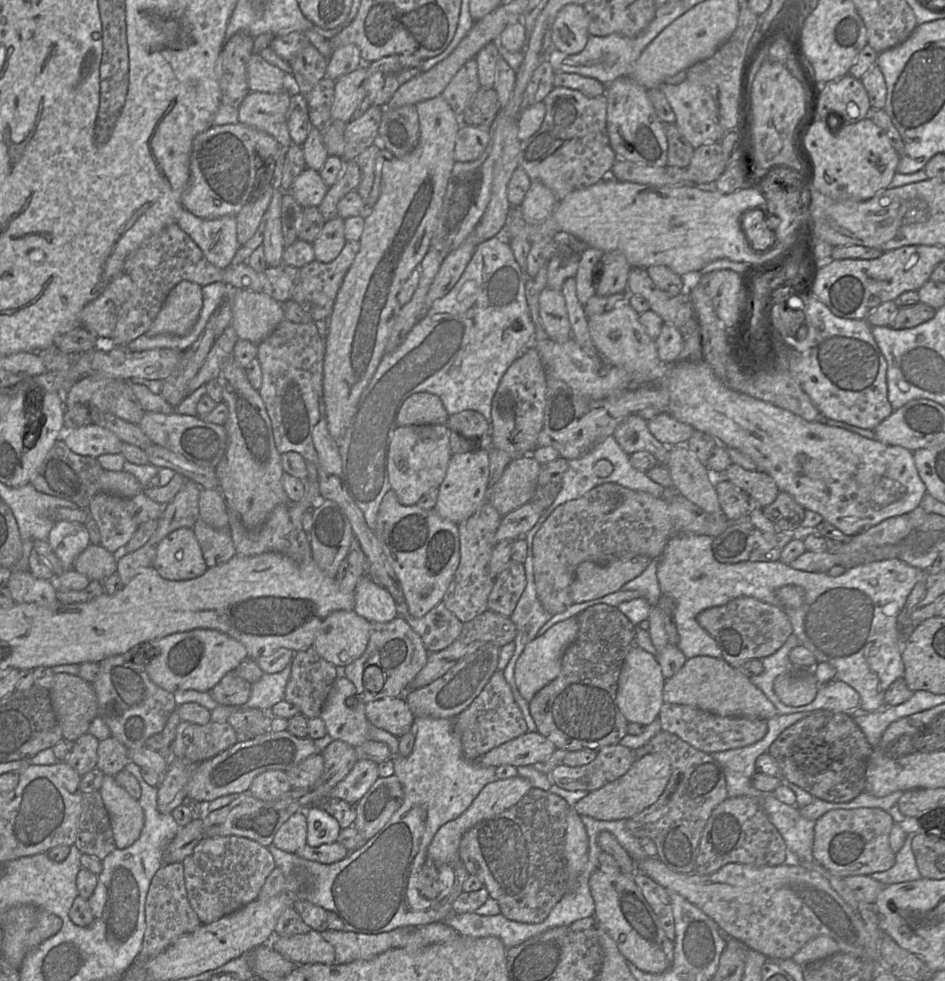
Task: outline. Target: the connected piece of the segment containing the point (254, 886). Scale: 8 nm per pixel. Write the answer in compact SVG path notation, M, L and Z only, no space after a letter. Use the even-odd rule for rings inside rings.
M235 835L205 837L183 859L182 864L188 900L202 924L215 922L256 900L265 880L275 868L274 858L267 847Z

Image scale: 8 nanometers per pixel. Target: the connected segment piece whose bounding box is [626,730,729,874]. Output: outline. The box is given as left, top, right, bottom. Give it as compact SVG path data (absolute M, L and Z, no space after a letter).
M664 730L652 737L647 745L650 753L664 753L669 757L671 776L658 800L627 819L626 828L638 839L650 838L657 849L656 857L670 870L682 874L694 873L703 829L713 810L729 797L723 766L710 754Z

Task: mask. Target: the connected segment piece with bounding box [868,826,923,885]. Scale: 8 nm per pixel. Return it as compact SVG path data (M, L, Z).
M920 826L916 832L907 834L903 847L896 853L895 864L889 870L876 872L868 876L884 885L915 881L922 878L912 851L913 838L922 832L923 829Z

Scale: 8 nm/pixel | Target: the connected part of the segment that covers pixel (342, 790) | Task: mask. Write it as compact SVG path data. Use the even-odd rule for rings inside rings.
M360 759L350 773L329 792L327 798L358 803L379 778L378 765L372 760Z

